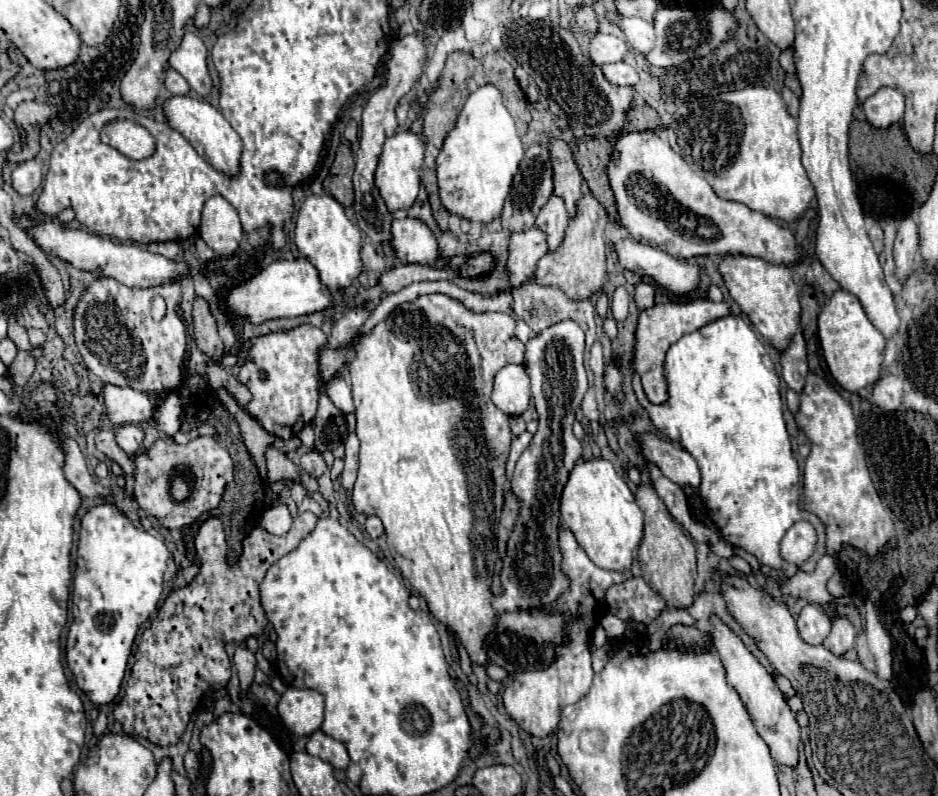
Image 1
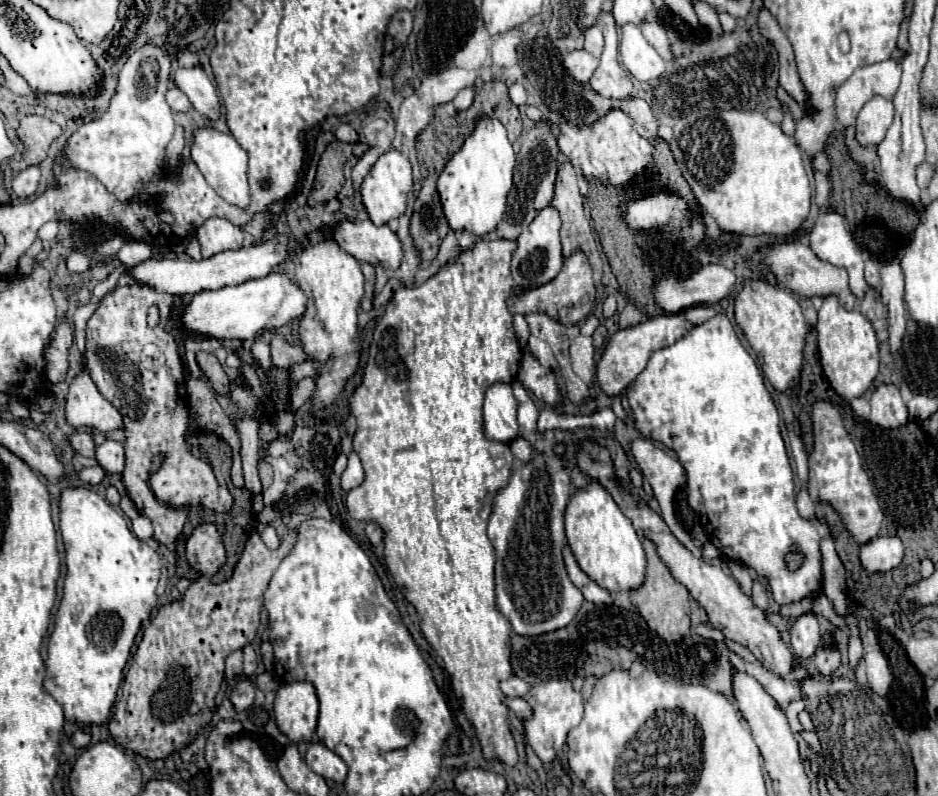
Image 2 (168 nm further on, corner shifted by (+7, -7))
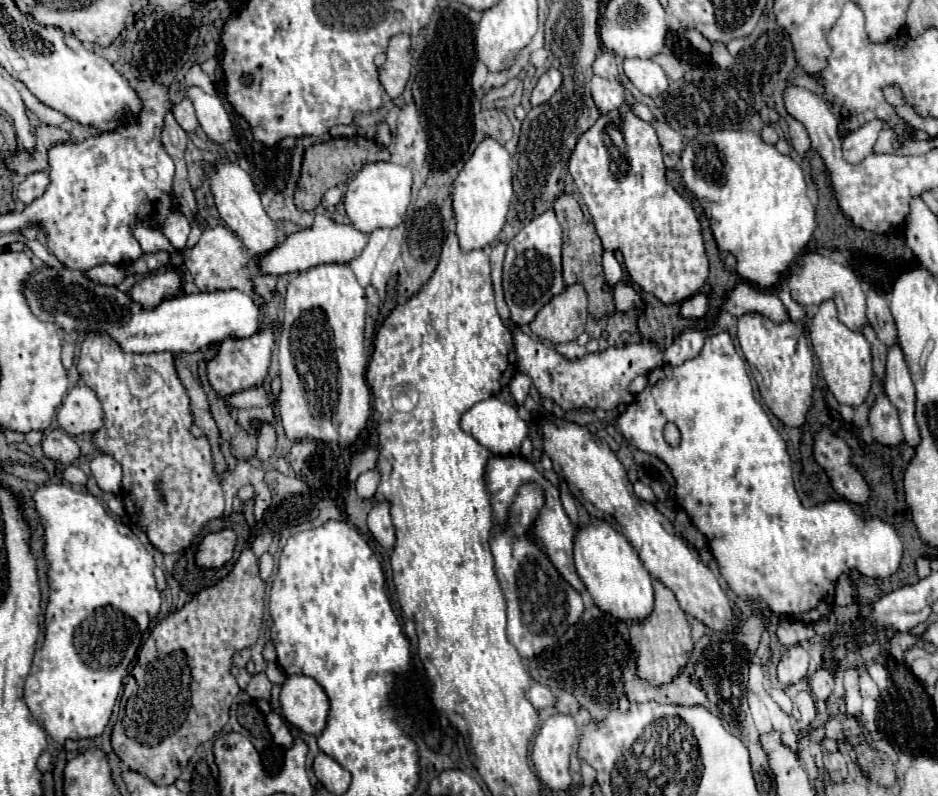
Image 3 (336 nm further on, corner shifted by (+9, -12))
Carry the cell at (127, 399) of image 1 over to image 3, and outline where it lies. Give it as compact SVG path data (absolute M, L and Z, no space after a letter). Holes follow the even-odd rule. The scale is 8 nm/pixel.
M78 384L68 392L56 418L62 430L66 430L70 436L80 436L86 432L92 434L104 424L102 406L96 394L84 384Z

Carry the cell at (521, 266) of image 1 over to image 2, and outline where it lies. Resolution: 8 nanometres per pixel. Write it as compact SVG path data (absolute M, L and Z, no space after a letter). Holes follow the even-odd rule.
M496 239L496 241L478 241L474 251L460 253L454 265L442 267L436 275L432 275L424 285L408 289L400 287L392 301L386 305L382 321L374 329L374 339L370 343L368 351L368 361L364 369L364 379L360 387L354 391L350 397L350 413L356 417L356 433L352 439L354 451L358 453L362 467L364 467L364 481L354 487L348 497L346 497L346 507L352 519L358 521L374 521L384 529L384 561L388 571L394 577L396 587L400 593L406 597L416 607L416 613L420 617L420 629L426 637L426 641L432 645L432 649L442 657L444 669L452 677L452 687L462 703L462 709L468 717L468 721L476 727L478 739L484 749L486 759L500 759L506 765L514 765L518 761L516 753L516 743L510 735L508 729L508 707L502 705L502 691L498 689L498 683L502 679L512 677L512 667L510 667L510 623L506 617L496 609L496 599L494 599L494 547L486 535L486 525L488 517L492 511L492 497L500 487L504 487L510 479L512 473L512 463L514 457L510 453L510 447L500 441L488 441L484 435L484 419L482 419L482 401L486 389L496 383L504 381L510 383L512 377L516 377L520 359L522 359L522 349L518 345L518 339L512 329L512 315L508 313L506 299L510 295L510 289L514 285L512 275L510 275L510 259L514 255L516 241L506 241L506 239Z

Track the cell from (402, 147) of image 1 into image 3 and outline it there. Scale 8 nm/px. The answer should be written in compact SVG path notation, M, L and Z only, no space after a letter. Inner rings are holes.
M392 162L366 164L348 184L344 196L346 216L350 218L354 228L396 228L402 222L406 208L410 204L410 186L412 186L410 168Z

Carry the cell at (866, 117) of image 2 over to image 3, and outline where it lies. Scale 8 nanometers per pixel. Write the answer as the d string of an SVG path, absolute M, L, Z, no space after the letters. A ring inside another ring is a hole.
M872 120L868 124L864 124L862 128L850 132L844 140L842 140L842 152L844 152L844 160L850 164L860 164L874 148L874 142L878 138L878 132L884 130L886 124L880 120Z

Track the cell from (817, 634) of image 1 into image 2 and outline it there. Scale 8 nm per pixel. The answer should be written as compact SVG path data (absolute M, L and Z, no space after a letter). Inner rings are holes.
M812 613L800 615L790 629L790 645L798 659L808 659L814 655L816 647L822 643L818 619Z

